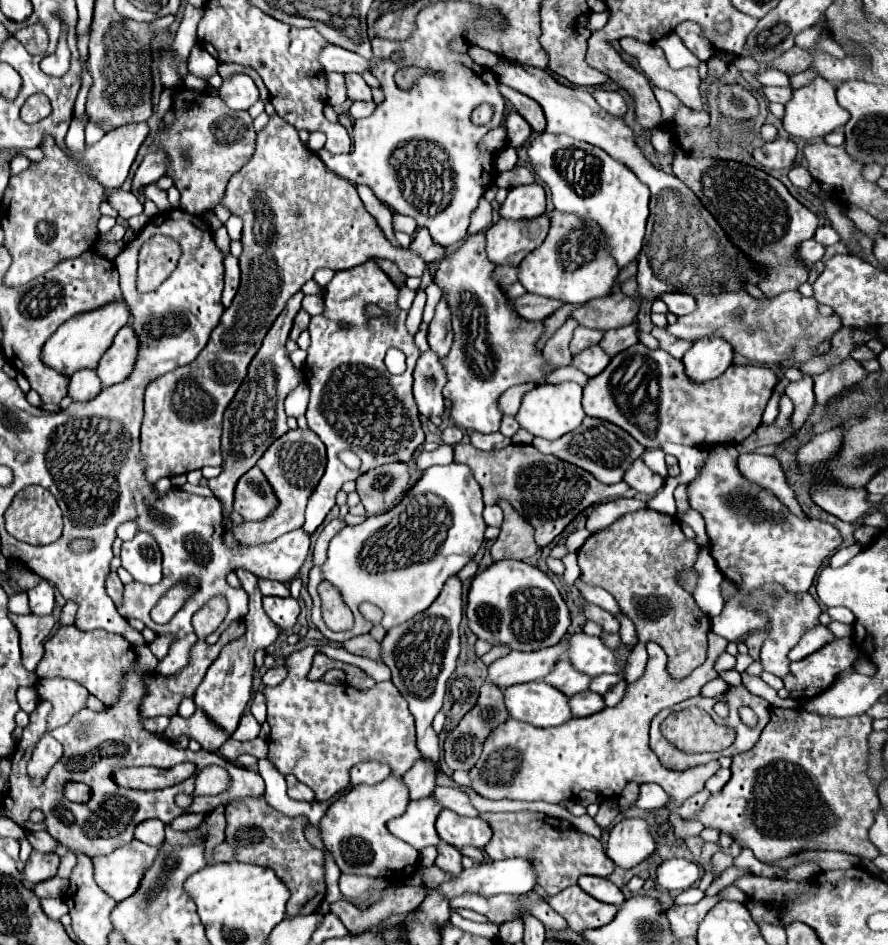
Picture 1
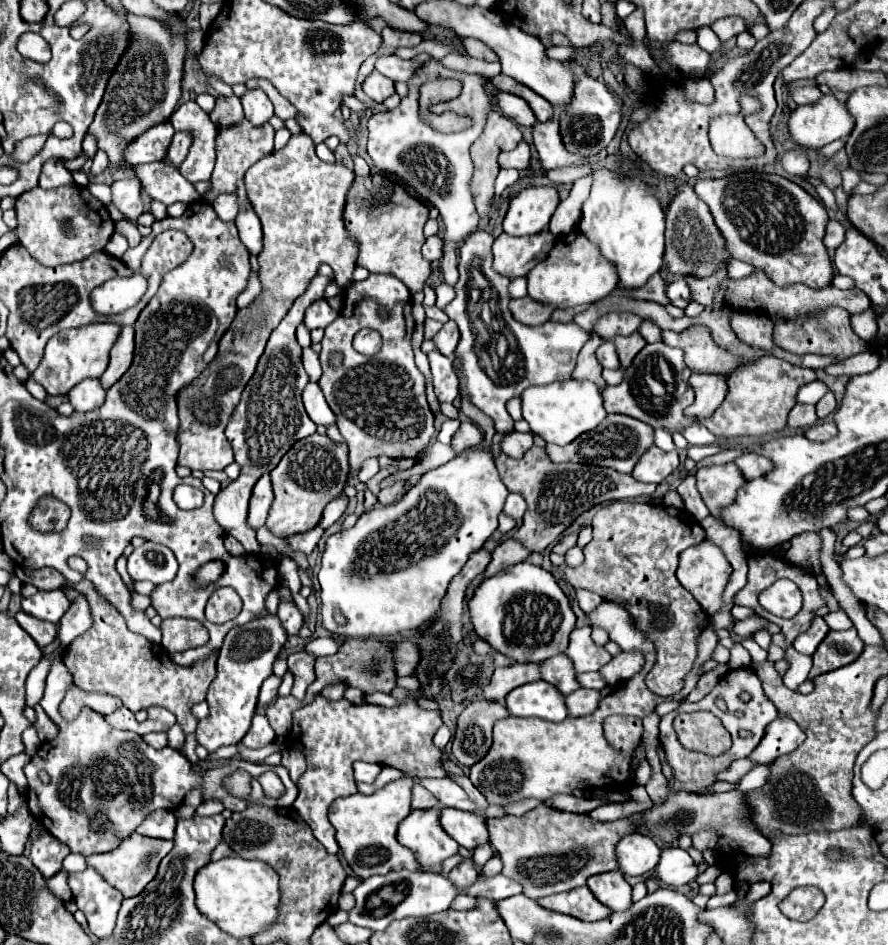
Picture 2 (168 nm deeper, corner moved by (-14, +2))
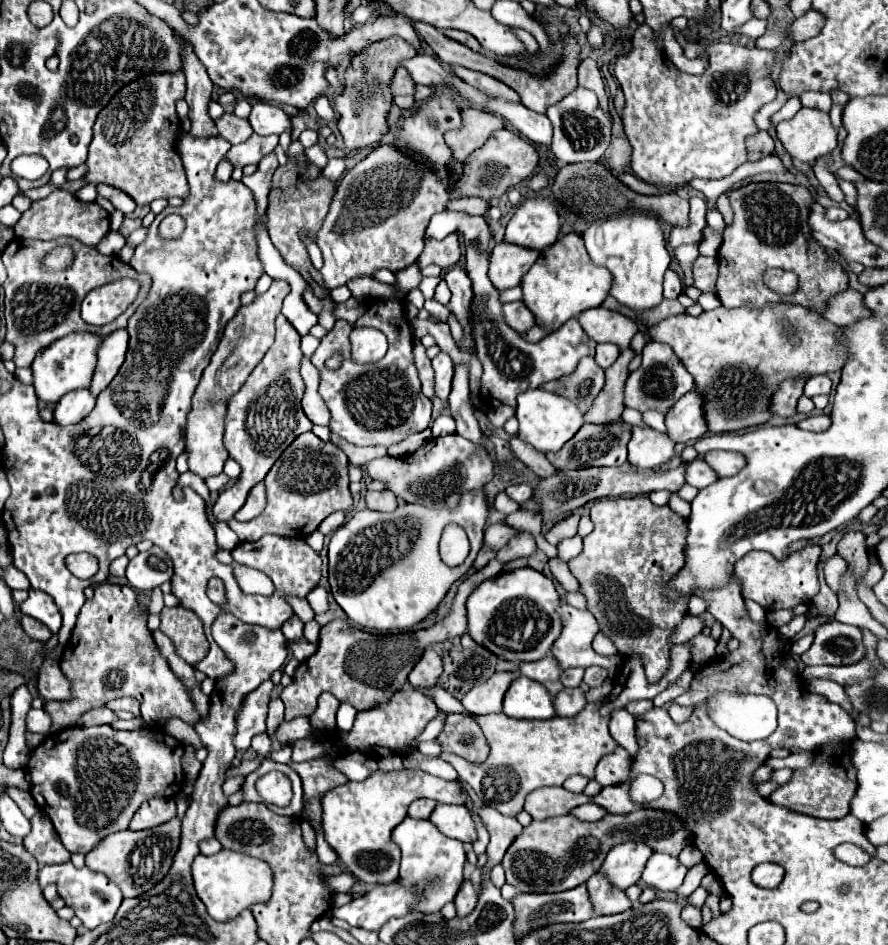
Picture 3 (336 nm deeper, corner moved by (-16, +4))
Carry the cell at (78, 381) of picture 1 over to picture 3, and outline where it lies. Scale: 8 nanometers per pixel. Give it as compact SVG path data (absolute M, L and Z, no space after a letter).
M84 388L84 390L74 390L68 392L56 406L54 406L54 424L58 426L68 426L68 424L78 424L92 408L94 408L96 398Z

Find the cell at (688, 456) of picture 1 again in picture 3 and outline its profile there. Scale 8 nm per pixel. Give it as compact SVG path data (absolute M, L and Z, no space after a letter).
M650 410L642 414L643 421L651 428L654 428L662 433L666 433L664 424L664 415L657 411Z

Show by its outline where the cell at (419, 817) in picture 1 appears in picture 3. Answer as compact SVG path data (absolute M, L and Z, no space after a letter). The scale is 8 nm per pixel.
M412 818L402 820L394 828L392 840L402 850L398 878L404 878L404 882L412 882L412 886L420 886L420 890L424 890L424 902L416 906L416 912L440 912L442 906L446 906L456 898L462 886L464 864L466 864L464 844L460 840L452 840L440 834L430 820L412 820Z

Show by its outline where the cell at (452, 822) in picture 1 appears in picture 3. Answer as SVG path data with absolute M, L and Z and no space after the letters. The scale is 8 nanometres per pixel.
M438 804L430 816L430 822L438 826L438 830L454 840L460 842L474 842L476 828L470 818L470 812L464 806L444 806Z

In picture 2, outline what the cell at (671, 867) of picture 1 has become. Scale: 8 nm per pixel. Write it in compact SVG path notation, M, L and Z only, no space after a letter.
M672 846L672 848L662 850L660 862L658 862L654 874L666 886L678 888L678 886L694 882L698 878L698 874L700 874L700 868L690 858L690 854L686 850L678 848L678 846Z

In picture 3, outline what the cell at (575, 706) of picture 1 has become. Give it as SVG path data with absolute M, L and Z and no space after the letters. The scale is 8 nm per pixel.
M564 688L554 696L554 708L558 716L576 716L584 706L586 698L580 688Z

